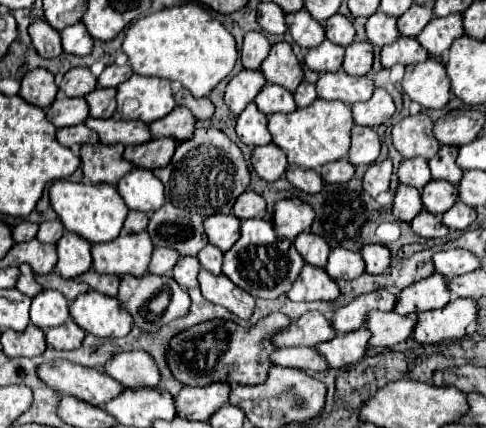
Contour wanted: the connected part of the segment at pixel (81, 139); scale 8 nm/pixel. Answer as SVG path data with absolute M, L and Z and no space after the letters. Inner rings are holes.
M76 124L76 126L68 126L68 128L60 128L60 130L56 132L56 138L58 138L64 146L96 144L96 142L98 142L98 134L94 134L94 130L90 130L86 124Z

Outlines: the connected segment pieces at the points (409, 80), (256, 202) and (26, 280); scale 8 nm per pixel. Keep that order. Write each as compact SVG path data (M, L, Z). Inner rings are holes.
M436 58L406 66L402 88L424 108L444 108L450 100L450 78L446 66Z
M246 190L244 194L238 196L238 200L234 204L234 214L240 220L246 220L246 218L256 218L264 208L266 208L266 200L260 194L256 194L254 190Z
M22 264L20 266L20 278L18 278L18 284L16 284L16 288L18 290L22 290L26 296L30 296L30 298L34 298L40 290L42 290L42 286L34 280L34 272L32 272L32 268L28 266L28 264Z

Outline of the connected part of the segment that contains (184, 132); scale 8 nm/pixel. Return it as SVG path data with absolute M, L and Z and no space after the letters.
M178 106L164 118L152 122L150 132L152 132L152 138L170 136L178 142L184 142L190 136L194 136L194 124L196 124L194 114L190 114L190 110L186 110L184 106Z

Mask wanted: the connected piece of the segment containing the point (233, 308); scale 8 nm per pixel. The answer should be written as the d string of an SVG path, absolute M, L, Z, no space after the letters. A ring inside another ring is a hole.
M200 270L198 282L200 282L202 296L206 296L210 302L228 308L230 312L234 312L242 320L248 320L252 316L254 298L248 292L244 292L242 288L238 288L224 274L216 276L216 274L208 272L208 270Z

